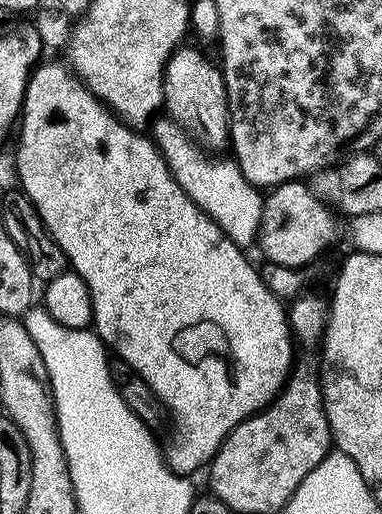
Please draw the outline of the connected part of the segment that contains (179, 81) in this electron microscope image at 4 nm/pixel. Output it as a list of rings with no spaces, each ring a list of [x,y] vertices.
[[[179,46],[169,58],[162,74],[163,108],[167,116],[179,122],[205,148],[220,147],[229,142],[230,105],[227,103],[226,81],[221,70],[214,66],[194,47]]]

